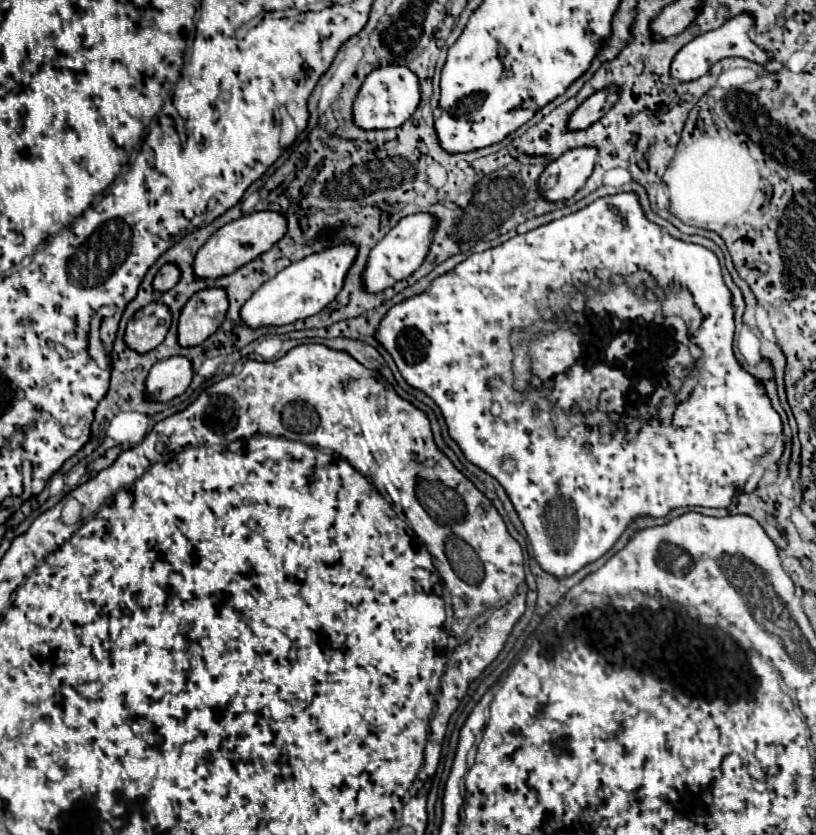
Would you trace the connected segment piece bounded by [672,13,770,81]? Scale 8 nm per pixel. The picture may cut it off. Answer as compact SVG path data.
M740 13L736 17L730 17L722 27L714 29L714 31L708 31L700 37L696 37L694 41L690 41L688 45L684 45L678 55L674 57L672 61L672 77L678 79L678 81L692 81L692 79L698 79L702 75L708 73L708 69L720 61L720 59L726 59L726 57L744 57L744 59L750 59L750 61L756 61L760 65L766 65L770 61L768 53L762 51L756 43L752 43L752 39L748 39L748 31L754 27L754 17L750 13Z

